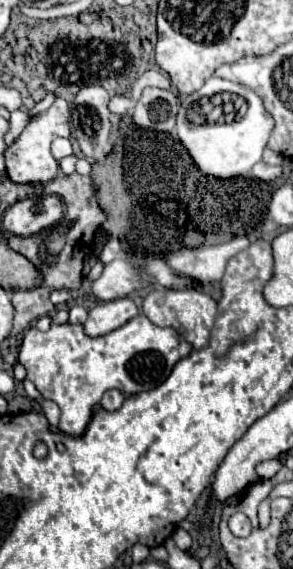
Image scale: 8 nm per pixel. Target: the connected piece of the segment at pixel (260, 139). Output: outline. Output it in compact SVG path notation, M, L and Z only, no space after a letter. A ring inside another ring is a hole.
M210 78L210 80L206 80L206 84L198 92L190 94L178 112L178 124L176 124L178 138L186 146L192 160L196 162L198 170L202 174L214 176L214 178L246 176L252 170L252 166L262 160L262 152L266 148L266 142L270 138L272 128L274 128L274 120L266 112L262 98L256 96L250 88L244 88L236 82L222 80L222 78ZM218 92L236 92L238 96L242 96L248 102L248 112L240 120L234 120L232 124L224 124L224 126L188 126L186 124L186 106L202 96L214 96Z

